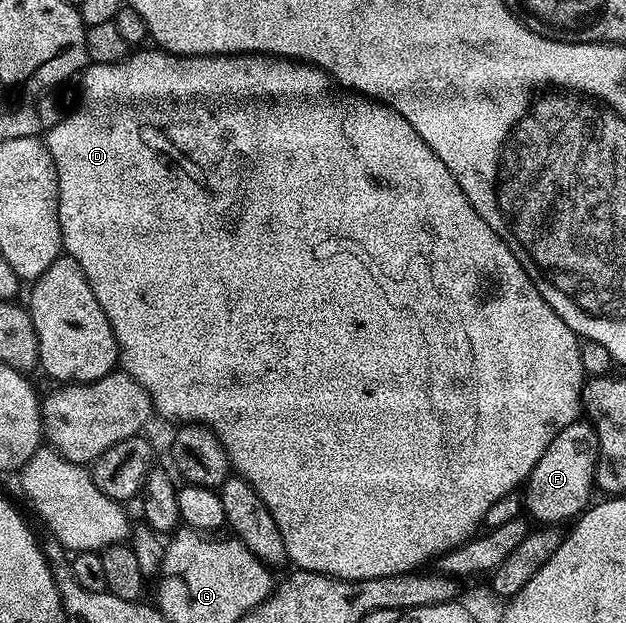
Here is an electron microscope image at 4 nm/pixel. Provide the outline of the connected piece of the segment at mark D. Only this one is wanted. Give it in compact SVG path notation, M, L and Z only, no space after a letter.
M151 49L151 50L152 50L152 51L136 51L136 50L133 50L133 51L132 51L132 52L131 52L131 53L130 53L130 54L129 54L129 55L128 55L128 56L127 56L127 57L126 57L126 58L124 58L124 59L123 59L123 60L122 60L122 61L118 61L118 62L117 62L117 63L92 63L92 64L91 64L91 65L89 65L89 66L87 66L87 67L85 67L85 68L84 68L84 70L83 70L83 72L82 72L82 78L84 78L84 80L82 80L82 81L81 81L81 83L80 83L80 100L78 100L78 101L77 101L77 103L76 103L76 108L74 108L74 109L73 109L73 111L72 111L72 112L67 112L67 114L65 114L65 115L64 115L64 116L63 116L63 118L64 118L64 119L65 119L65 120L66 120L66 122L67 122L67 123L68 123L68 131L55 131L55 129L53 129L53 127L52 127L52 126L49 126L49 127L48 127L48 128L47 128L47 131L46 131L46 144L47 144L47 146L48 146L48 149L49 149L49 153L50 153L50 156L52 156L52 157L53 157L53 163L54 163L54 165L55 165L55 166L56 166L56 172L57 172L57 173L58 173L58 197L59 197L59 198L60 198L60 199L61 199L61 201L62 201L62 247L63 247L63 250L64 250L64 251L65 251L65 252L67 252L67 254L70 254L70 255L72 255L72 256L73 256L73 257L74 257L74 261L78 261L78 262L79 262L79 263L80 263L80 264L81 264L81 265L82 265L82 273L86 273L86 281L90 281L90 285L91 285L91 286L92 286L92 287L95 287L95 289L96 289L96 296L97 296L97 297L98 297L98 305L102 305L102 313L106 313L106 317L107 317L107 318L108 318L108 320L109 320L109 321L110 321L110 329L111 329L111 330L112 330L112 332L113 332L113 333L114 333L114 337L115 337L115 338L116 338L116 344L117 344L117 346L118 346L118 347L119 347L119 354L118 354L118 363L119 363L119 366L120 366L120 367L121 367L121 368L122 368L122 371L123 371L123 374L126 374L126 375L128 375L128 376L129 376L129 377L131 377L131 379L133 379L133 380L134 380L134 382L136 382L136 384L138 384L138 385L139 385L139 386L140 386L140 388L141 388L141 389L143 389L143 391L144 391L144 394L145 394L145 395L147 395L147 397L148 397L148 402L149 402L149 403L151 403L151 404L152 404L152 410L153 410L153 412L155 412L155 414L156 414L156 415L157 415L157 416L159 416L159 415L161 415L161 417L162 417L162 418L164 418L164 419L173 419L173 421L174 421L174 422L176 422L176 425L203 425L203 426L205 426L205 427L208 427L208 428L210 428L210 430L212 430L212 432L213 432L213 433L214 433L214 434L216 434L216 436L217 436L217 437L218 437L218 441L219 441L219 442L220 442L220 443L221 443L221 445L222 445L222 446L224 446L224 448L225 448L225 449L226 449L226 453L227 453L227 454L228 454L228 462L229 462L229 464L230 464L230 467L231 467L231 470L232 470L232 471L233 471L233 472L235 472L235 474L236 474L236 475L237 475L237 476L239 476L239 478L241 478L241 479L244 479L244 480L245 480L245 481L246 481L246 482L248 482L248 484L250 484L250 486L252 486L252 488L253 488L253 489L255 489L255 490L256 490L256 492L257 492L257 493L258 493L258 497L262 497L262 501L263 501L263 502L264 502L264 504L265 504L265 505L266 505L266 509L270 509L270 517L274 517L274 525L278 525L278 533L282 533L282 537L283 537L283 538L284 538L284 540L285 540L285 541L286 541L286 553L287 553L287 554L288 554L288 558L289 558L289 560L291 560L291 562L292 562L292 563L293 563L293 564L294 564L294 563L295 563L295 562L296 562L296 564L295 564L295 566L296 566L296 567L297 567L297 568L299 568L299 570L302 570L302 571L313 571L313 572L314 572L314 573L322 573L322 574L323 574L323 575L332 575L332 576L334 576L334 578L335 578L335 579L369 579L369 578L370 578L370 577L390 577L390 576L391 576L391 575L401 575L401 574L402 574L402 573L406 573L406 572L407 572L407 571L414 571L414 570L417 570L417 569L420 569L420 568L423 568L423 567L424 567L424 566L425 566L425 565L428 565L428 564L424 564L424 565L423 565L423 563L428 563L428 562L430 562L430 561L431 561L431 559L436 559L436 558L437 558L437 559L436 559L436 560L439 560L439 559L440 559L440 558L441 558L441 557L443 557L443 556L445 556L445 555L447 555L447 554L448 554L448 552L449 552L449 551L453 551L453 549L455 549L455 547L461 547L461 546L462 546L462 544L463 544L463 543L467 543L467 542L468 542L468 540L469 540L469 539L471 539L471 538L473 538L473 536L475 536L475 535L476 535L476 534L477 534L477 532L479 532L479 531L480 531L480 530L481 530L481 527L482 527L482 524L483 524L483 523L484 523L484 518L485 518L485 517L486 517L486 513L487 513L487 512L488 512L488 510L489 510L489 509L490 509L490 505L494 505L494 501L498 501L498 497L506 497L506 493L510 493L510 492L511 492L511 491L514 491L514 490L517 490L517 488L519 488L519 487L520 487L520 486L521 486L521 484L523 484L523 483L524 483L524 482L525 482L525 480L527 480L527 477L528 477L528 475L529 475L529 473L530 473L530 472L531 472L531 471L532 471L532 470L533 470L533 469L534 469L534 465L538 465L538 457L542 457L542 453L546 453L546 445L550 445L550 441L551 441L551 440L552 440L552 438L554 438L554 436L556 436L556 432L557 432L557 431L561 431L561 430L562 430L562 429L566 429L566 425L570 425L570 424L571 424L571 423L574 423L574 422L577 422L577 420L579 420L579 419L580 419L580 418L581 418L581 415L582 415L582 392L583 392L583 390L584 390L584 385L585 385L585 382L586 382L586 374L585 374L585 372L584 372L584 369L583 369L583 365L582 365L582 361L581 361L581 360L580 360L580 349L581 349L581 344L582 344L582 343L581 343L581 340L580 340L580 339L579 339L579 338L578 338L578 336L577 336L577 335L576 335L576 334L574 334L574 333L573 333L573 332L572 332L572 331L571 331L571 330L570 330L570 328L569 328L569 327L568 327L568 326L567 326L567 325L566 325L566 321L562 321L562 317L561 317L561 316L560 316L560 315L559 315L559 314L558 314L558 313L554 313L554 309L553 309L553 308L552 308L552 307L551 307L551 305L550 305L550 304L548 304L548 303L547 303L547 302L546 302L546 301L545 301L545 299L544 299L544 298L543 298L543 297L542 297L542 293L541 293L541 292L540 292L540 291L539 291L539 289L538 289L538 288L537 288L537 287L536 287L536 285L535 285L535 282L534 282L534 280L532 280L532 278L530 278L530 277L529 277L529 276L528 276L528 272L527 272L527 271L525 271L525 269L524 269L524 266L523 266L523 265L522 265L522 264L521 264L521 263L520 263L520 262L519 262L519 261L518 261L518 257L517 257L517 256L516 256L516 255L515 255L515 253L514 253L514 252L512 252L512 248L511 248L511 246L509 246L509 244L508 244L508 243L507 243L507 242L505 242L505 240L502 240L502 239L500 239L500 238L499 238L499 237L498 237L498 233L494 233L494 229L490 229L490 225L486 225L486 221L485 221L485 220L484 220L484 219L483 219L483 218L482 218L482 216L480 216L480 215L479 215L479 213L478 213L478 212L477 212L477 211L476 211L476 210L475 210L475 209L474 209L474 205L470 205L470 201L469 201L469 200L468 200L468 198L467 198L467 197L466 197L466 193L462 193L462 189L461 189L461 188L460 188L460 186L459 186L459 185L458 185L458 181L457 181L457 180L456 180L456 178L455 178L455 177L454 177L454 173L450 173L450 169L446 169L446 165L442 165L442 161L441 161L441 160L440 160L440 158L439 158L439 157L437 157L437 155L436 155L436 154L435 154L435 153L434 153L434 149L430 149L430 145L426 145L426 141L422 141L422 137L418 137L418 133L417 133L417 132L416 132L416 130L415 130L415 129L414 129L414 125L410 125L410 121L406 121L406 117L402 117L402 116L401 116L401 115L400 115L400 114L398 114L398 113L397 113L397 111L395 111L395 110L394 110L394 108L392 108L392 107L387 107L387 106L386 106L386 104L384 104L384 103L377 103L377 102L376 102L376 100L374 100L374 99L369 99L369 98L368 98L368 96L367 96L367 95L361 95L361 94L359 94L359 93L353 93L353 92L351 92L351 91L349 91L349 90L347 90L347 89L345 89L345 88L343 88L343 87L341 87L341 86L340 86L340 84L339 84L339 83L337 83L337 82L336 82L336 80L335 80L335 79L333 79L333 78L332 78L332 76L331 76L331 75L329 75L329 74L328 74L328 72L326 72L326 71L324 71L324 70L322 70L322 68L321 68L321 67L317 67L317 66L316 66L316 64L315 64L315 63L302 63L302 62L300 62L300 60L298 60L298 59L286 59L286 58L284 58L284 56L283 56L283 55L258 55L258 54L254 54L254 55L172 55L172 54L171 54L171 53L170 53L170 52L169 52L169 51L161 51L161 50L159 50L159 49Z

